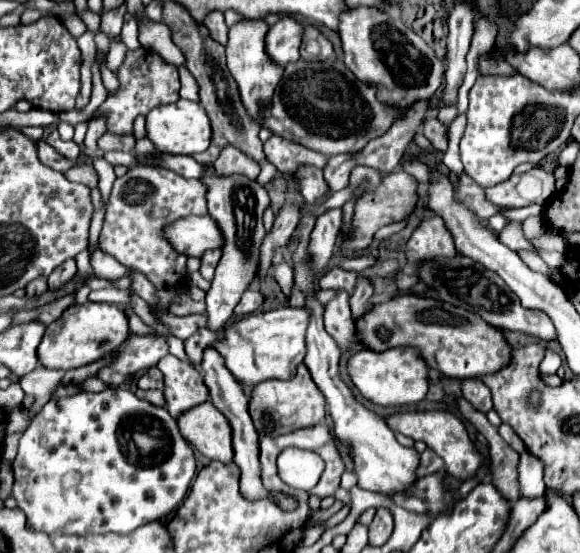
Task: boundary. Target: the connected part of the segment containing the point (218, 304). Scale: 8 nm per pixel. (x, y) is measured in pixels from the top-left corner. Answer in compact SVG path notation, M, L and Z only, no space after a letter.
M208 168L210 174L202 178L208 188L208 214L214 218L222 232L222 258L216 266L216 274L212 280L212 286L206 294L206 306L208 306L208 328L210 330L222 330L226 322L232 318L232 312L236 304L240 302L242 294L252 288L252 284L258 278L258 266L260 266L260 246L266 236L262 216L266 208L270 206L268 192L258 184L250 182L242 176L230 176L230 178L218 178L214 168Z

